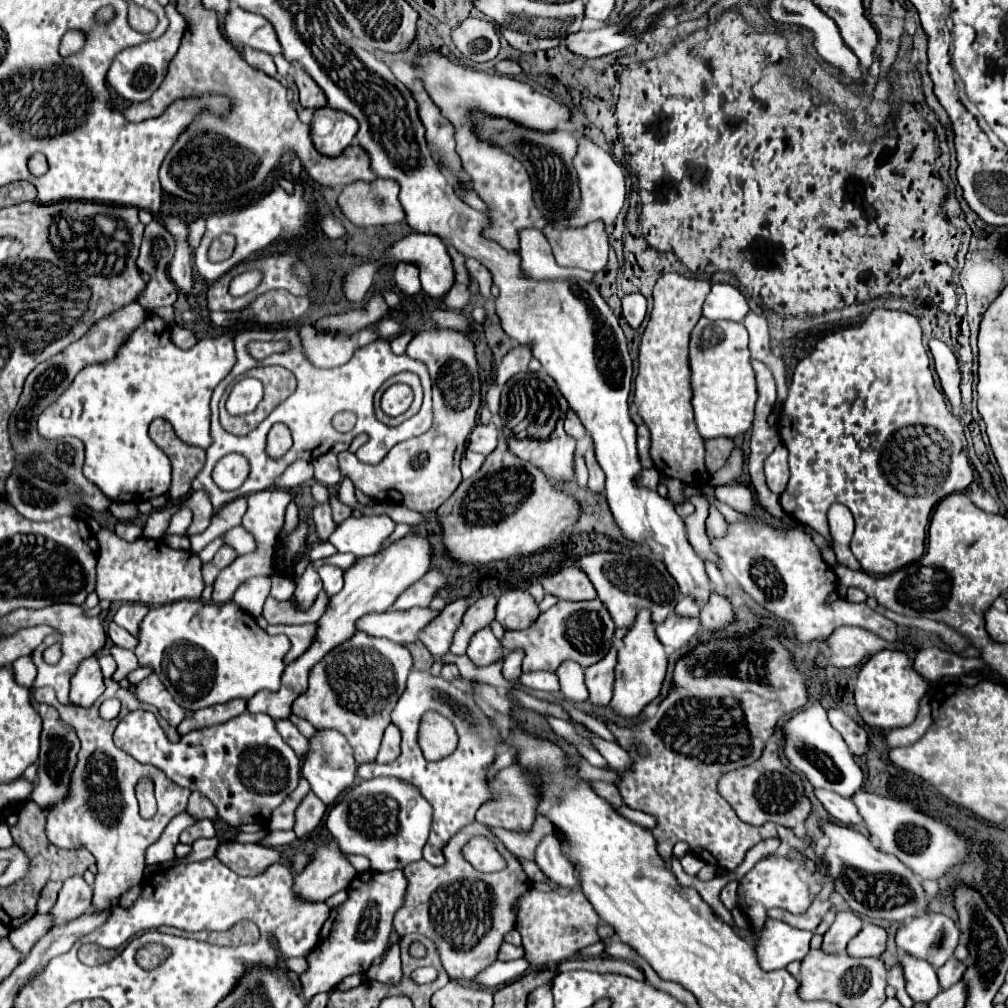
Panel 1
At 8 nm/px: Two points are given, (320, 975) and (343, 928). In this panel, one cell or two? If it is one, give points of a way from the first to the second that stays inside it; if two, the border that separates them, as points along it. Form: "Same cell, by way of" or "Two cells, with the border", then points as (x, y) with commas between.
Same cell, by way of (327, 965)

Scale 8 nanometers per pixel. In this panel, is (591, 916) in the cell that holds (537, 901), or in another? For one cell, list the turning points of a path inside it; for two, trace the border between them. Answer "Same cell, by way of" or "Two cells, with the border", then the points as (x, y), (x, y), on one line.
Same cell, by way of (556, 897)

